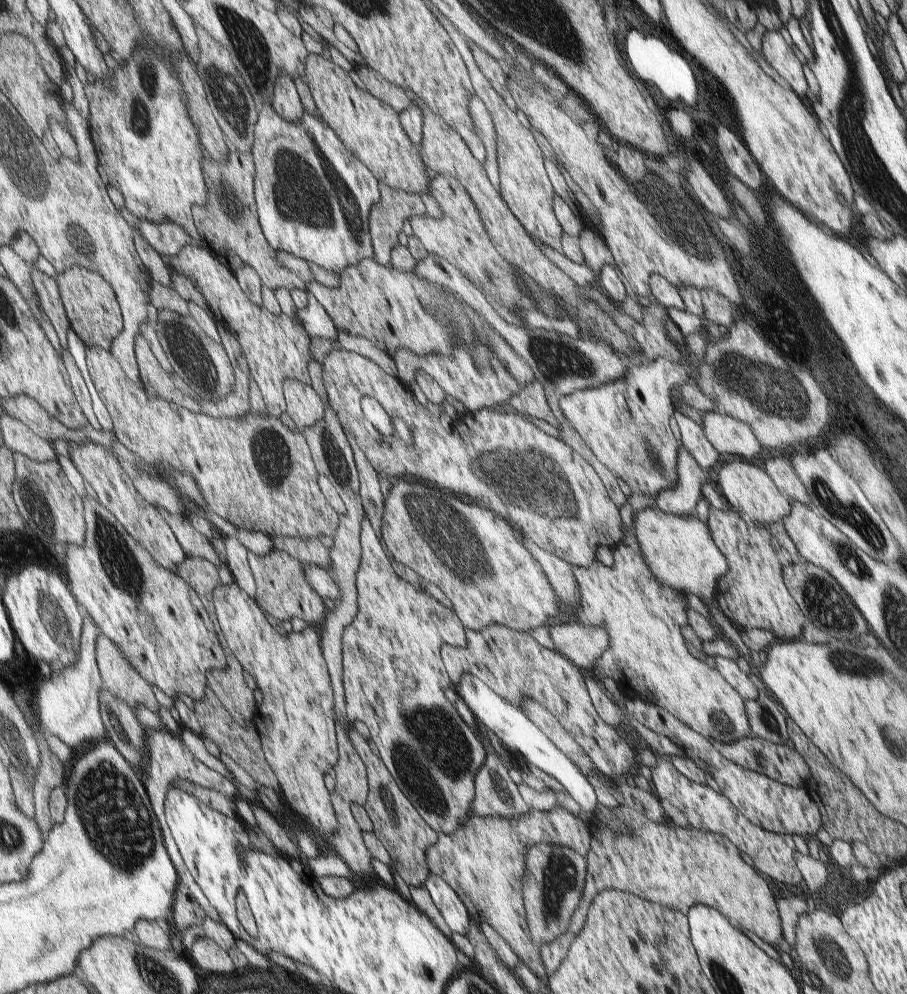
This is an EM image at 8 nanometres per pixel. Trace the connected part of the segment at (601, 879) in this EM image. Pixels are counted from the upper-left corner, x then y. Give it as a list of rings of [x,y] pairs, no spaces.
[[[618,806],[612,814],[615,814],[616,818],[620,818],[622,822],[626,822],[630,826],[630,830],[628,830],[628,834],[618,834],[618,832],[614,834],[614,830],[610,830],[602,824],[595,824],[595,829],[591,832],[592,835],[595,835],[595,838],[592,841],[591,852],[587,854],[588,868],[580,904],[574,911],[566,932],[556,940],[542,944],[543,960],[547,964],[548,977],[551,977],[558,970],[562,961],[566,958],[572,941],[582,930],[588,909],[603,889],[632,892],[632,894],[639,895],[640,898],[646,898],[650,902],[658,902],[664,907],[671,907],[672,910],[683,911],[685,915],[695,905],[708,905],[719,910],[723,915],[727,915],[727,918],[736,927],[747,929],[776,948],[778,940],[781,940],[782,926],[780,926],[778,906],[772,898],[772,892],[770,892],[766,880],[742,860],[742,856],[738,854],[739,848],[734,843],[730,844],[728,838],[721,834],[699,831],[693,827],[679,827],[676,826],[676,822],[668,818],[664,822],[655,823],[648,819],[644,813],[641,814],[628,806]]]

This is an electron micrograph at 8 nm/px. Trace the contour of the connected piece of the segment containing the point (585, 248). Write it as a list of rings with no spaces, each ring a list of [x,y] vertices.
[[[585,226],[578,237],[578,244],[584,254],[585,263],[590,266],[596,278],[604,264],[615,266],[614,257],[598,230]]]

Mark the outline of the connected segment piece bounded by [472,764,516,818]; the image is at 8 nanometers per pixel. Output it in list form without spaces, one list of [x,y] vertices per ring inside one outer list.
[[[486,764],[476,774],[476,792],[472,807],[478,816],[500,818],[514,818],[516,816],[514,808],[500,800],[498,790],[494,786],[494,780],[492,780]]]

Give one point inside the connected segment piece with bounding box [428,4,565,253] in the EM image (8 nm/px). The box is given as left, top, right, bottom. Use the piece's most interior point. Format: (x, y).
(524, 184)

